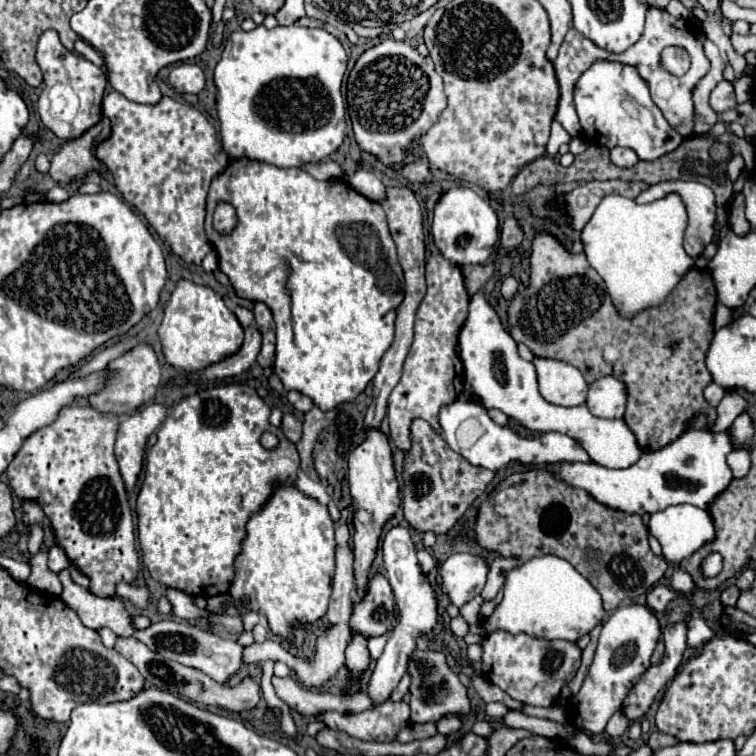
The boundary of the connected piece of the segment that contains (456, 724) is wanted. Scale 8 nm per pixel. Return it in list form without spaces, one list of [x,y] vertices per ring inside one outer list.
[[[445,716],[439,720],[437,724],[437,732],[443,734],[443,736],[451,736],[451,734],[457,734],[461,730],[461,720],[457,716]]]

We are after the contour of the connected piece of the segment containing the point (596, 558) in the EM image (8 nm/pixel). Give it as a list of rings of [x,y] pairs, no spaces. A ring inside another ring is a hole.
[[[543,468],[517,472],[499,482],[479,508],[475,534],[485,550],[505,556],[517,556],[519,562],[527,562],[529,558],[541,554],[557,554],[559,558],[569,560],[575,566],[575,570],[589,582],[593,582],[593,586],[599,590],[607,612],[615,610],[627,598],[637,598],[645,594],[651,588],[651,584],[655,584],[667,570],[665,558],[655,556],[651,552],[647,542],[647,528],[639,514],[613,510],[597,502],[585,490],[567,486],[565,482],[553,478]]]

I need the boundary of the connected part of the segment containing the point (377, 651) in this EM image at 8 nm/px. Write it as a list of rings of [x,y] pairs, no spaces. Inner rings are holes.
[[[375,636],[375,638],[367,638],[367,650],[369,650],[369,656],[373,660],[377,660],[383,652],[383,646],[387,642],[387,636]]]

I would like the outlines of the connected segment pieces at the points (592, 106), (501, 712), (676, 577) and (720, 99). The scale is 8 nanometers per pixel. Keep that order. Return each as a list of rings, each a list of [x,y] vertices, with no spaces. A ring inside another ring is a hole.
[[[595,60],[577,80],[575,108],[583,134],[591,140],[591,132],[601,146],[617,144],[637,152],[639,160],[653,160],[669,150],[675,150],[683,138],[665,122],[661,110],[651,100],[647,82],[639,72],[621,62]]]
[[[489,702],[487,704],[487,716],[493,718],[493,720],[503,718],[507,712],[509,712],[509,708],[505,704],[501,704],[501,702]]]
[[[677,568],[671,576],[671,588],[675,592],[689,592],[689,590],[693,590],[693,580],[689,578],[689,574],[685,574],[685,570]]]
[[[723,80],[715,86],[715,90],[711,92],[711,106],[717,114],[725,112],[725,110],[731,110],[737,106],[737,100],[735,100],[735,92],[733,92],[733,84]]]

